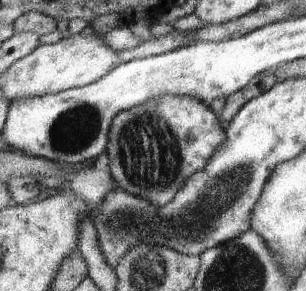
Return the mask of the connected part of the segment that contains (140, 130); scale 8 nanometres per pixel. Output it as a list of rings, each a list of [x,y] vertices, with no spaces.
[[[166,95],[121,112],[112,125],[111,143],[107,150],[117,186],[144,197],[149,204],[158,208],[160,205],[169,205],[182,191],[187,180],[197,172],[206,170],[218,150],[228,142],[226,127],[211,105],[193,96]]]

